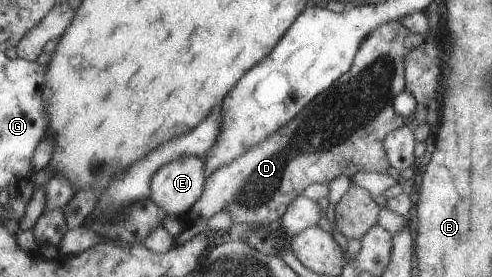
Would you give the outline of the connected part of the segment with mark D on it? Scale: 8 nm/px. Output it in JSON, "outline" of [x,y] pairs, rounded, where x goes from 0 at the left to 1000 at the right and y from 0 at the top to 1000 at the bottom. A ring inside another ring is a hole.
{"outline":[[[793,72],[756,108],[730,170],[717,238],[673,318],[648,339],[583,458],[569,462],[526,531],[512,534],[498,563],[429,632],[417,700],[409,704],[372,791],[378,827],[390,838],[404,830],[421,787],[449,762],[467,765],[474,809],[498,801],[510,819],[543,816],[559,794],[573,794],[593,729],[640,657],[673,657],[693,628],[715,643],[742,614],[791,621],[797,592],[780,531],[783,495],[805,462],[837,448],[833,426],[807,412],[799,354],[825,325],[827,199],[862,152],[864,126],[831,108],[815,76]]]}

